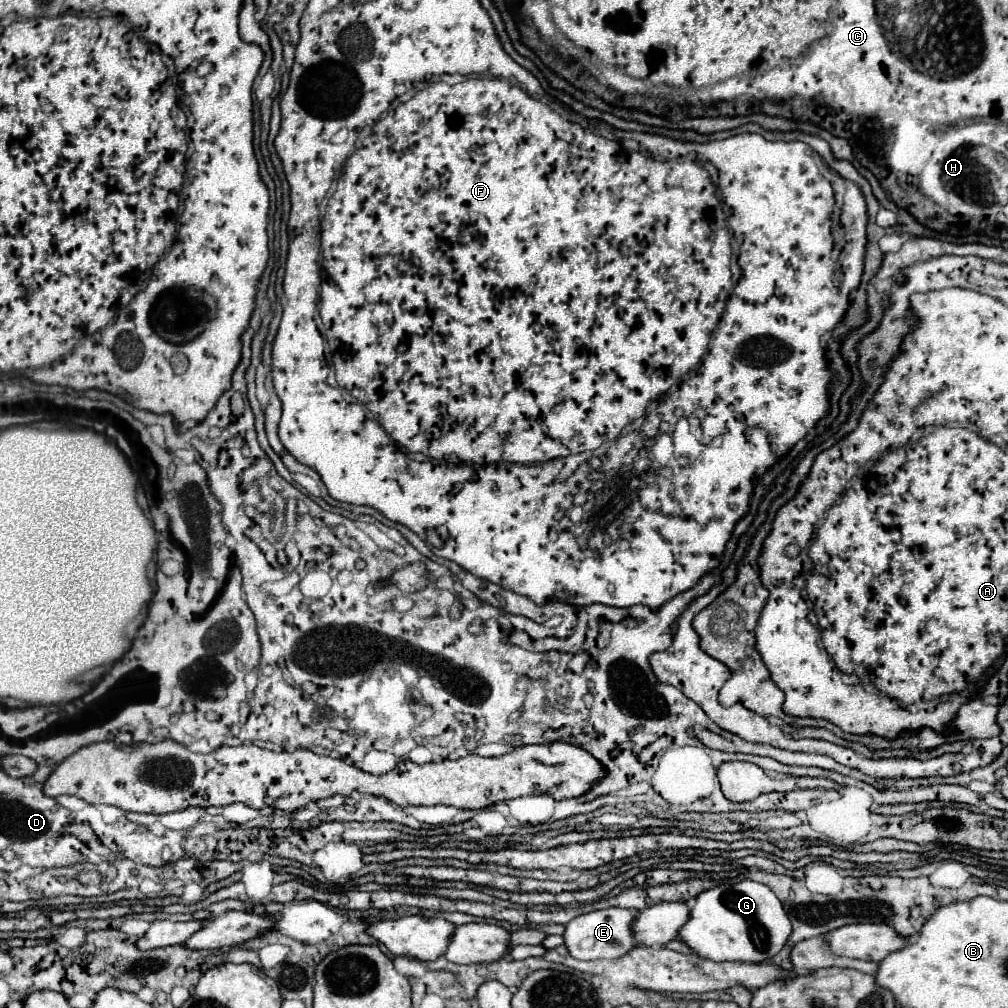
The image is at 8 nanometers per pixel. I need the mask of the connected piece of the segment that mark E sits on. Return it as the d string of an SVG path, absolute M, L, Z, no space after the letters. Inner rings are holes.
M622 907L584 913L566 925L562 935L564 945L574 959L602 959L602 957L616 959L634 947L634 937L630 927L630 923L634 921L634 915L636 913L632 909L622 909Z

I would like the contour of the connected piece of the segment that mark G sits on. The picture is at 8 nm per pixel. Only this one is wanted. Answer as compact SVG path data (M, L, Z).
M742 881L736 885L718 885L702 891L690 907L690 917L678 931L696 955L710 961L744 961L760 963L772 959L792 933L788 915L770 887L756 881Z

